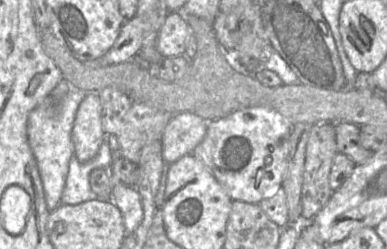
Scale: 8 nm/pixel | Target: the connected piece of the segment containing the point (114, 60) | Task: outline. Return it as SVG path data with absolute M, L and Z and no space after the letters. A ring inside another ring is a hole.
M134 16L131 20L122 25L119 36L113 47L104 56L93 61L98 61L98 63L102 65L114 65L132 60L140 51L143 43L143 22L140 22L139 17Z

